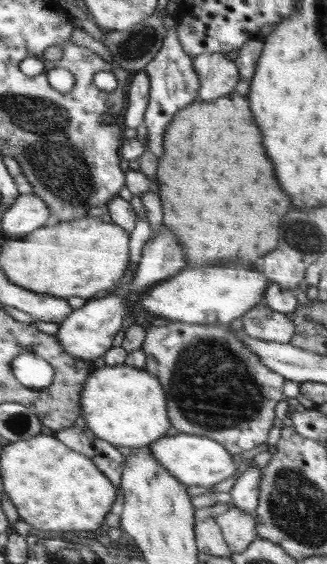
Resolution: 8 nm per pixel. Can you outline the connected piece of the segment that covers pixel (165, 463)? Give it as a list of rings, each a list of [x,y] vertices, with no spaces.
[[[180,432],[173,437],[165,437],[150,447],[161,466],[167,468],[178,481],[184,482],[185,486],[199,486],[212,490],[213,486],[233,477],[239,468],[233,461],[233,455],[229,454],[221,443],[209,437]]]

